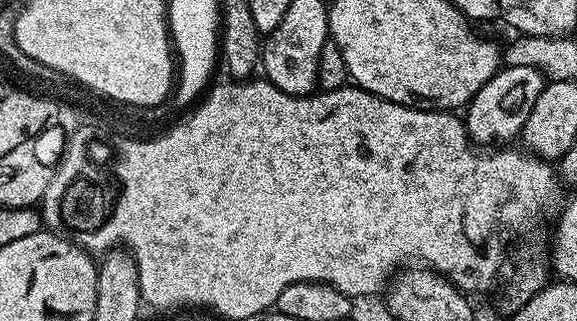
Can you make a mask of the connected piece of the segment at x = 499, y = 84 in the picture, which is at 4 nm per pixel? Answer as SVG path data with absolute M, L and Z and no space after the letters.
M527 65L514 67L502 66L475 93L475 97L463 111L463 122L473 140L478 145L509 145L514 138L520 136L525 128L527 117L531 117L531 109L535 109L535 101L539 101L539 93L543 93L547 80L539 69Z

